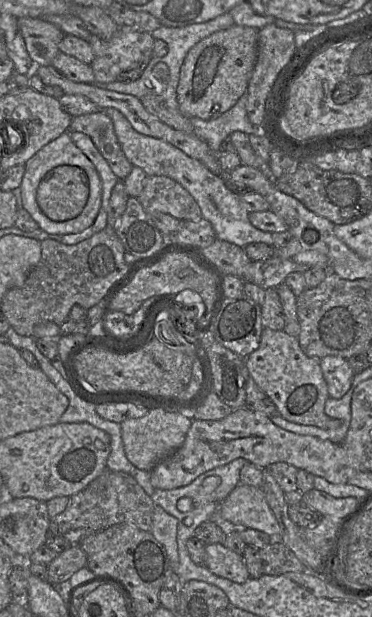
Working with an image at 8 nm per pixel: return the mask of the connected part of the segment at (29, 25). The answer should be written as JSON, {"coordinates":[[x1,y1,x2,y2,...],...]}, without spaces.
{"coordinates":[[21,17,18,26,35,66,50,66,65,34,42,18]]}

